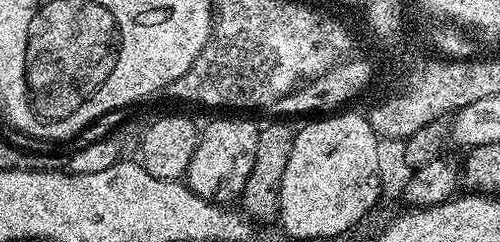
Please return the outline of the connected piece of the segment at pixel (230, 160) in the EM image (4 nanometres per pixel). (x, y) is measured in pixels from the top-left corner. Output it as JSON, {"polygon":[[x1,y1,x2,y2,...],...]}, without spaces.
{"polygon":[[245,116,239,117,243,118,217,118,214,122,207,123,206,126,203,126,197,139,197,147,191,156,191,164,187,168,184,181,191,188,191,192,195,192,195,196,203,196,203,200,208,202,225,204,228,203,228,198,236,199,251,173,252,164,255,161,255,146,259,126,253,122,248,122]]}

